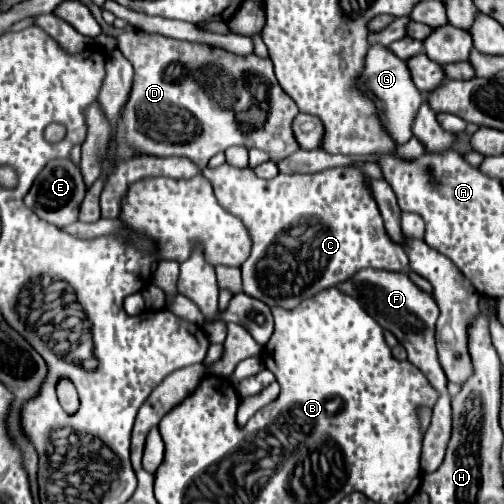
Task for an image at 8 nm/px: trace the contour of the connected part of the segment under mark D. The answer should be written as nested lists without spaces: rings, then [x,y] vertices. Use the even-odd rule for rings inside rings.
[[[132,26],[124,28],[116,40],[118,50],[132,62],[136,72],[130,100],[118,124],[118,156],[126,158],[138,152],[152,156],[186,156],[204,170],[214,154],[224,152],[230,146],[260,148],[274,162],[280,162],[300,150],[292,132],[292,120],[300,110],[296,108],[296,102],[280,88],[270,58],[260,58],[254,52],[240,56],[206,44],[180,42],[160,34],[148,34]]]

